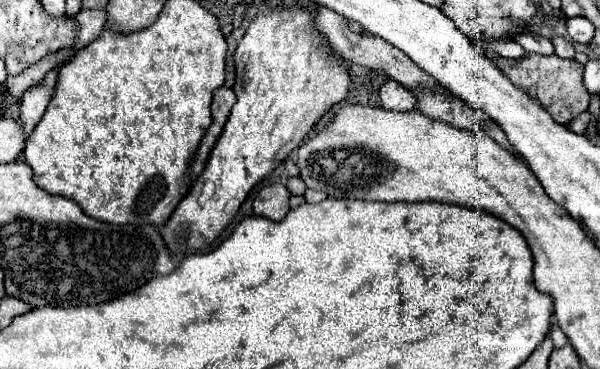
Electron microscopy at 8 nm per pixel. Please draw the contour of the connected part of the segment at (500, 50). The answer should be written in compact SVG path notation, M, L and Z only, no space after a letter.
M509 40L509 42L493 42L493 50L497 54L501 54L503 58L523 58L525 56L525 50L513 40Z

